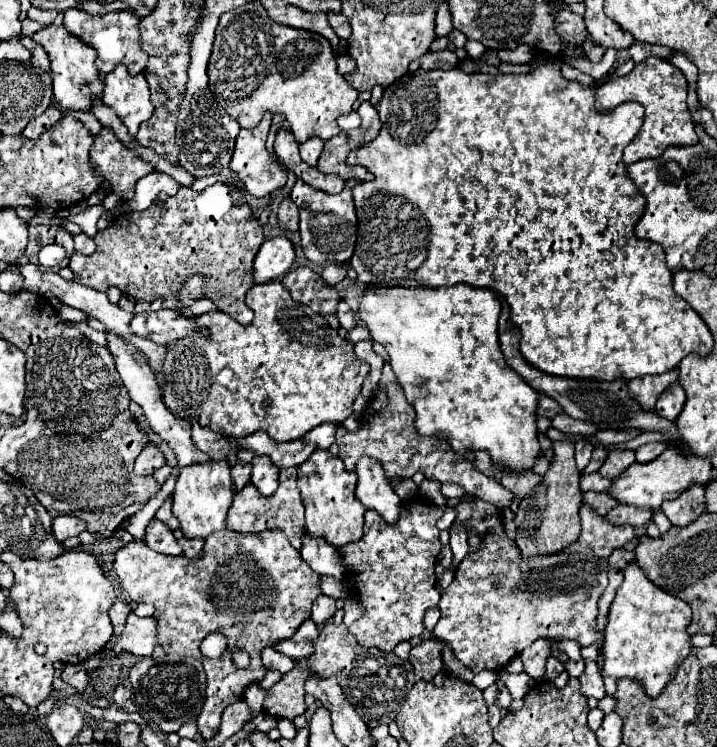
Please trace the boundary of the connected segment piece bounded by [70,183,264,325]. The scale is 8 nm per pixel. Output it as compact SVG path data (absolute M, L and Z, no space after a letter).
M214 183L206 187L204 191L194 191L188 187L182 187L176 195L164 195L160 193L152 207L146 211L128 211L110 221L110 225L96 233L96 253L86 257L78 251L74 251L70 259L70 269L76 275L76 281L92 287L96 291L106 291L110 287L118 287L124 295L136 299L136 301L148 301L162 297L164 307L180 307L180 301L176 299L176 291L182 287L184 279L200 273L204 275L204 297L216 303L216 307L230 317L234 317L238 323L248 325L252 321L252 311L246 307L244 297L246 291L254 285L252 281L252 263L254 257L264 243L264 229L258 223L258 219L252 215L252 209L246 203L246 195L242 189L226 183Z

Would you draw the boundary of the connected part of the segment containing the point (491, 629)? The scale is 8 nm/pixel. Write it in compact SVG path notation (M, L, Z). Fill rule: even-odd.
M464 497L456 511L456 523L464 523L468 529L470 551L458 565L454 581L438 603L440 621L434 627L434 637L448 643L460 663L472 669L472 673L480 673L484 669L502 671L512 657L520 655L520 651L532 645L538 637L550 637L556 641L574 639L582 647L596 643L596 603L608 583L608 557L614 549L624 547L624 543L634 539L634 529L630 525L612 525L590 505L582 505L582 535L574 545L556 555L522 559L514 541L510 541L504 533L502 517L496 513L496 507L490 507L490 503L474 497L472 501L470 497Z

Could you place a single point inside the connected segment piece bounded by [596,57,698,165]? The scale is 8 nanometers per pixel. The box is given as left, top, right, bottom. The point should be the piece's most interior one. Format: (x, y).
(658, 85)

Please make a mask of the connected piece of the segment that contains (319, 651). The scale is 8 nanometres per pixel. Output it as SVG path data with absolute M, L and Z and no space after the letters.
M326 623L314 641L314 655L304 661L312 673L320 677L336 677L338 685L342 687L346 699L352 703L360 719L374 729L380 723L390 723L396 717L396 711L404 705L408 691L414 687L416 677L408 661L396 657L394 653L384 653L378 649L360 647L354 635L336 623Z

